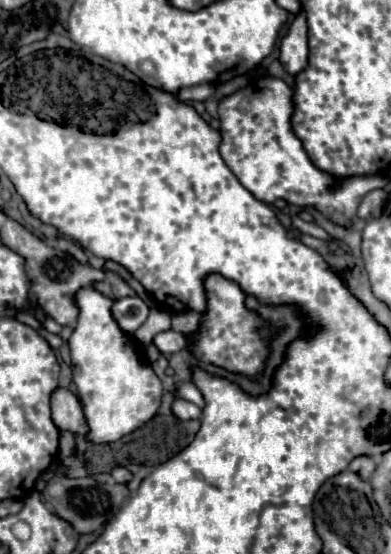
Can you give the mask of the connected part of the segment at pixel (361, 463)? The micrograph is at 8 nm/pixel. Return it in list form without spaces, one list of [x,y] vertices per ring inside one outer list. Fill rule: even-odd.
[[[361,456],[361,458],[355,458],[351,464],[349,464],[349,470],[359,474],[363,480],[369,480],[371,474],[375,472],[375,458],[369,458],[369,456]]]

